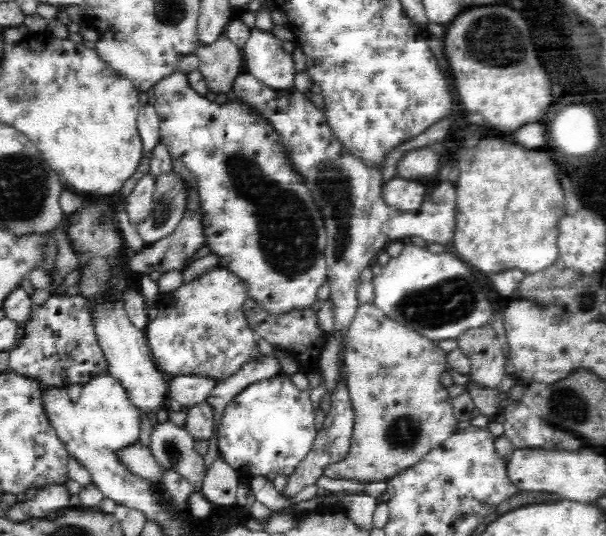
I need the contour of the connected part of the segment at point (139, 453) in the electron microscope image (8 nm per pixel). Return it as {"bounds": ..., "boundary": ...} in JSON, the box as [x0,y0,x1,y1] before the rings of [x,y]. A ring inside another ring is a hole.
{"bounds":[116,442,166,485],"boundary":[[[137,442],[131,448],[117,451],[116,455],[131,474],[144,478],[149,484],[161,485],[166,470],[155,460],[148,447]]]}

